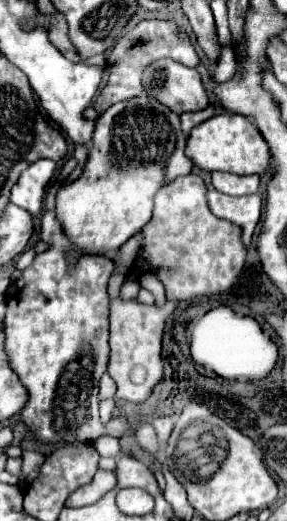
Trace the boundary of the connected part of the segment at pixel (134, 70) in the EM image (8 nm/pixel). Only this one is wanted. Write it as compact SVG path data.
M141 20L135 28L131 28L125 36L119 38L119 42L115 44L115 48L111 50L109 58L107 58L107 68L109 68L109 80L105 84L105 88L99 92L99 96L93 102L93 108L97 112L97 116L101 116L111 104L117 102L125 102L133 96L141 94L141 72L145 66L149 66L151 62L159 60L159 58L173 58L189 68L195 68L199 64L197 52L193 48L193 44L189 42L187 34L177 34L181 28L173 22L161 22L161 20Z

